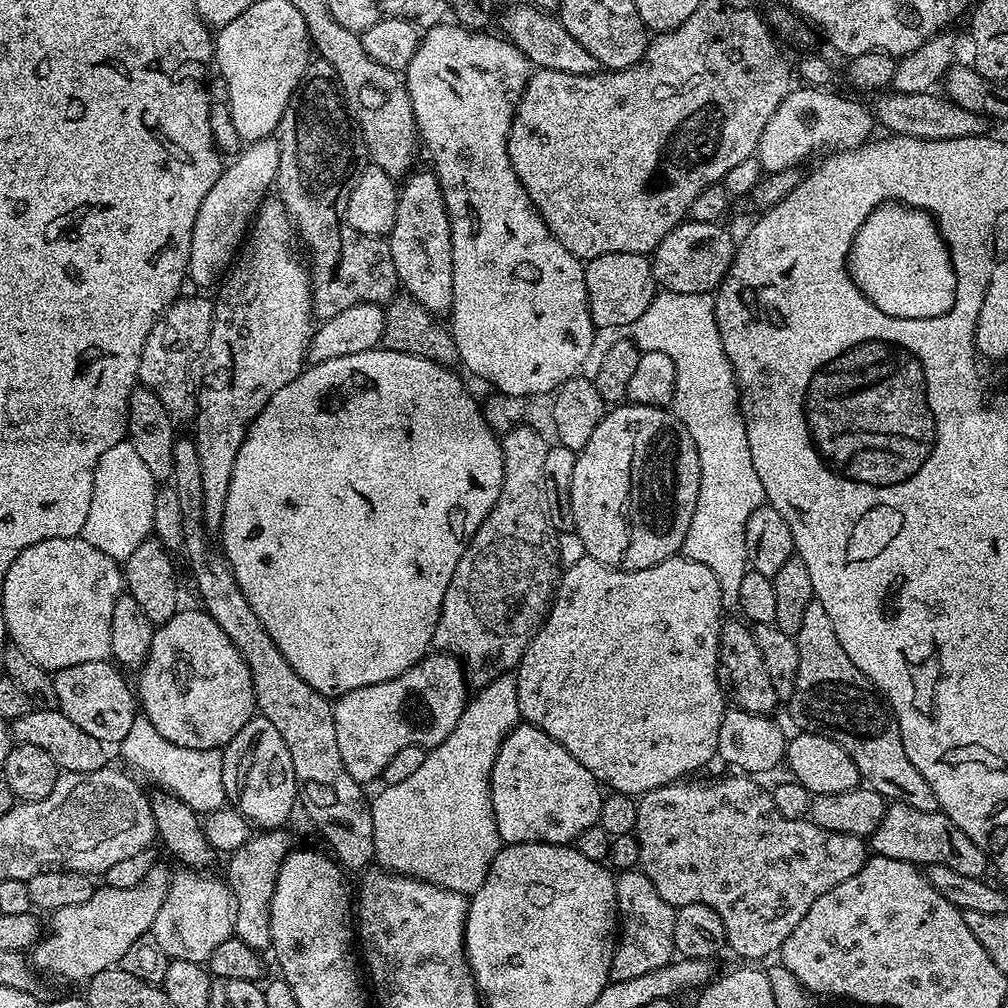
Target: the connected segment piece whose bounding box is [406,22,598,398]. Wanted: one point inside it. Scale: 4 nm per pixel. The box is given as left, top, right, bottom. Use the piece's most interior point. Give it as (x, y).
(520, 318)

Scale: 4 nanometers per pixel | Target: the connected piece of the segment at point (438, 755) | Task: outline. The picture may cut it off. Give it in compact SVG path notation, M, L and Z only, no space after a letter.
M515 675L494 678L479 691L464 708L458 726L454 726L437 748L427 753L422 766L397 785L381 787L381 792L370 800L374 818L374 860L381 869L398 876L415 876L440 888L465 894L476 892L482 882L486 882L486 874L502 847L492 805L492 767L502 742L521 723Z

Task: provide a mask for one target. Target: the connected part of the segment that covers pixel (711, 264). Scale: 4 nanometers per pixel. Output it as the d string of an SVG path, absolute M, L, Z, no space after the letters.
M689 219L687 222L679 224L674 230L670 230L670 234L666 234L666 238L662 238L662 242L656 247L655 252L651 253L650 259L654 278L663 291L678 294L702 294L719 288L725 274L730 270L732 258L736 255L738 247L737 241L732 241L731 234L720 227L724 226L719 223L707 224Z

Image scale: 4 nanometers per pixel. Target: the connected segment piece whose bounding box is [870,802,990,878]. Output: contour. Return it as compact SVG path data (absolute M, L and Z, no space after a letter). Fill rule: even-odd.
M889 803L884 809L882 822L878 822L878 830L874 830L870 837L870 848L877 856L894 858L902 862L910 862L917 866L941 864L950 866L957 874L966 874L966 878L983 877L984 871L989 871L990 861L988 855L950 818L942 811L927 812L914 810L914 806ZM872 843L872 844L871 844Z

